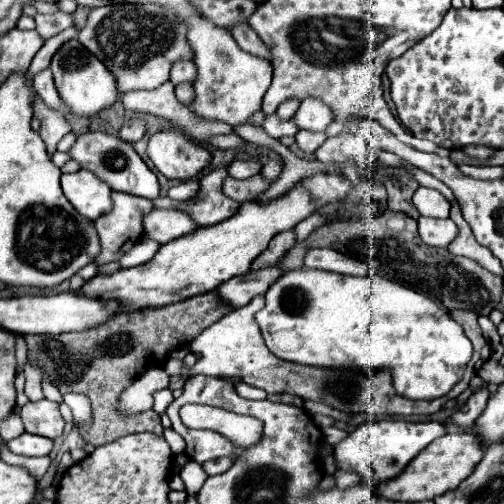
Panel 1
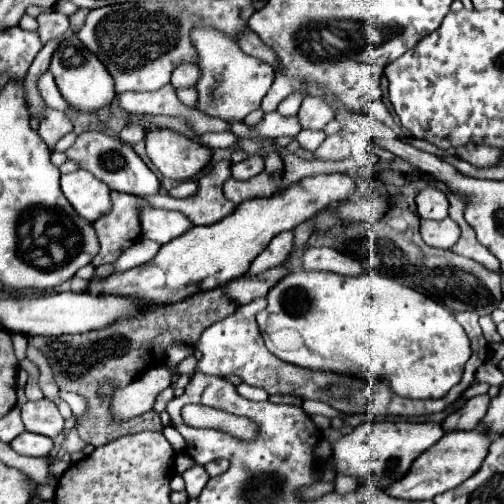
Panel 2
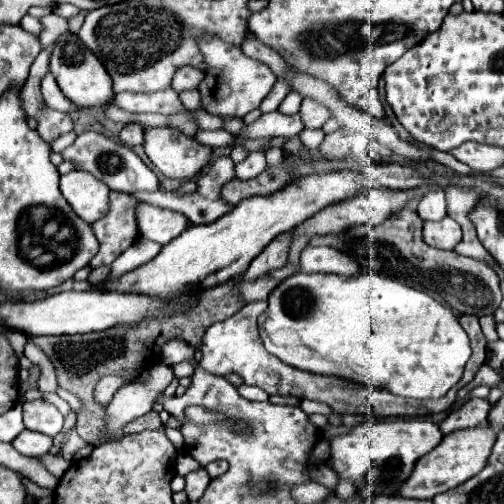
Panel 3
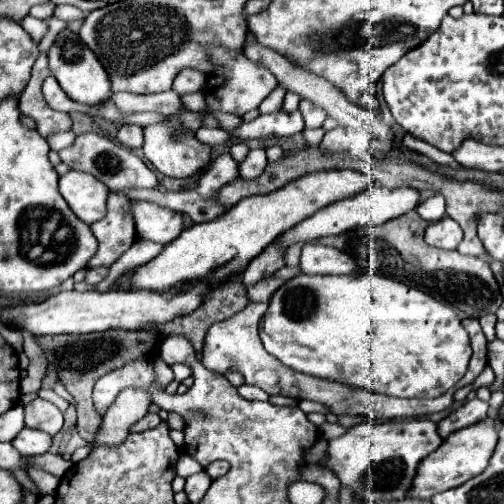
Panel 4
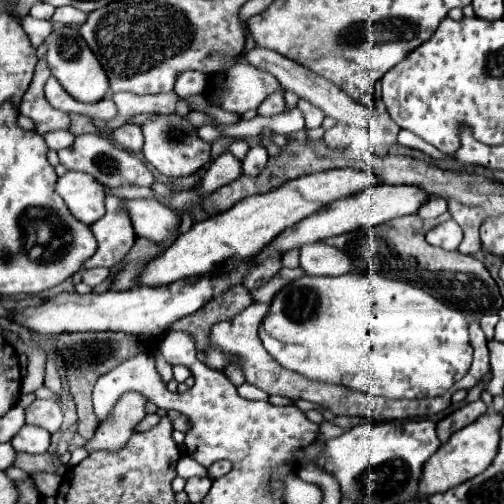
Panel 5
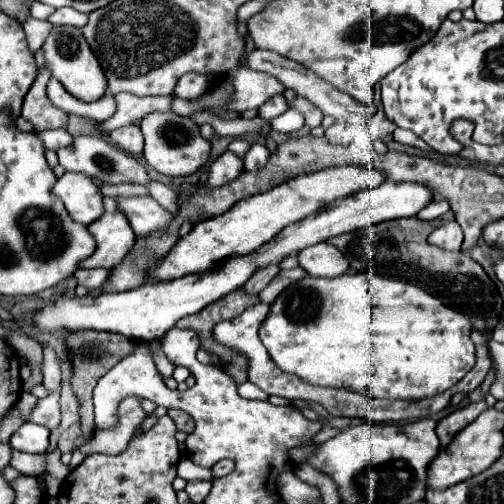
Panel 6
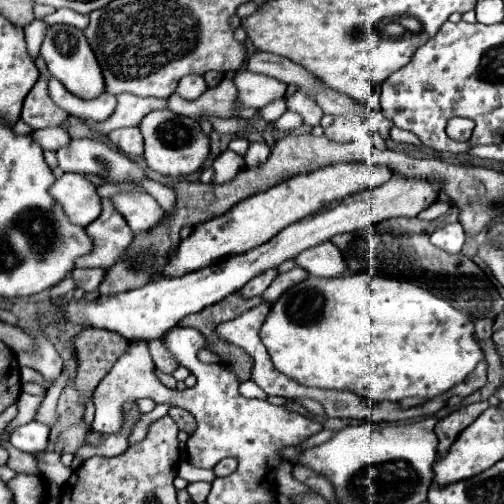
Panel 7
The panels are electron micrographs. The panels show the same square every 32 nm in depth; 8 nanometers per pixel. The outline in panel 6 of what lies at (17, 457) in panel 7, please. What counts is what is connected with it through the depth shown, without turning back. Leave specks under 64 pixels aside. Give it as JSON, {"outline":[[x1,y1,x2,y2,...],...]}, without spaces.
{"outline":[[12,452,12,466,26,476,38,476,46,470,46,454,26,454,26,452]]}

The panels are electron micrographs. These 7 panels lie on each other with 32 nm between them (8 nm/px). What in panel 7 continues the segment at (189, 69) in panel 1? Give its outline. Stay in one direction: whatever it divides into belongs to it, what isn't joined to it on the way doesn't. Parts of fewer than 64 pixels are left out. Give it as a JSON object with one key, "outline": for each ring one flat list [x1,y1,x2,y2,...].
{"outline":[[188,74,184,76,180,82,178,82,178,88,176,88,176,94,186,98,186,100,196,100,198,96,202,96,206,92,208,84,204,80,204,76,198,76,198,74]]}

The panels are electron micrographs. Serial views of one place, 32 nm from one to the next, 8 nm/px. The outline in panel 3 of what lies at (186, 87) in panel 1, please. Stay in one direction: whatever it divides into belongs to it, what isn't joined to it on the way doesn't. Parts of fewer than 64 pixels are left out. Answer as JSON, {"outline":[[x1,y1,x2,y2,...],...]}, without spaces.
{"outline":[[198,90,184,91,179,94,179,98,185,108,190,111,198,110,202,107,200,93]]}

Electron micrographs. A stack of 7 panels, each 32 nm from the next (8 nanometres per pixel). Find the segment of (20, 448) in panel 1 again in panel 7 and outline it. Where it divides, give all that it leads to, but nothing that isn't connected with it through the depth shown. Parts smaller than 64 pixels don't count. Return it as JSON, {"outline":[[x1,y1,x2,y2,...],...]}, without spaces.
{"outline":[[28,422,24,426,18,426,12,434,10,434,10,444,22,452,44,452,48,446,48,434,50,428,44,424,36,424,36,422]]}

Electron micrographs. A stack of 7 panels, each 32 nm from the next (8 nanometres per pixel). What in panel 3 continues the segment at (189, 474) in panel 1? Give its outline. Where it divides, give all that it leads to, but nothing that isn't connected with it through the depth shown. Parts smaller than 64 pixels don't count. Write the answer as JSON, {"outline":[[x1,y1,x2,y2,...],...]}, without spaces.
{"outline":[[198,468,194,472,188,472,184,476,184,480,186,480,186,494,188,494,188,498,190,500,198,500,204,494,204,488,210,482,210,476,208,476,208,472,204,468]]}

